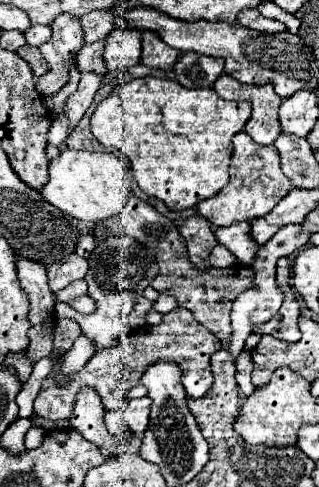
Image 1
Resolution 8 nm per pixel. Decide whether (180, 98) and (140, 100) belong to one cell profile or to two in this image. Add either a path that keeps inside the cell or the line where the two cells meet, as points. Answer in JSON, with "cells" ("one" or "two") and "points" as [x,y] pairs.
{"cells":"one","points":[[160,96]]}

